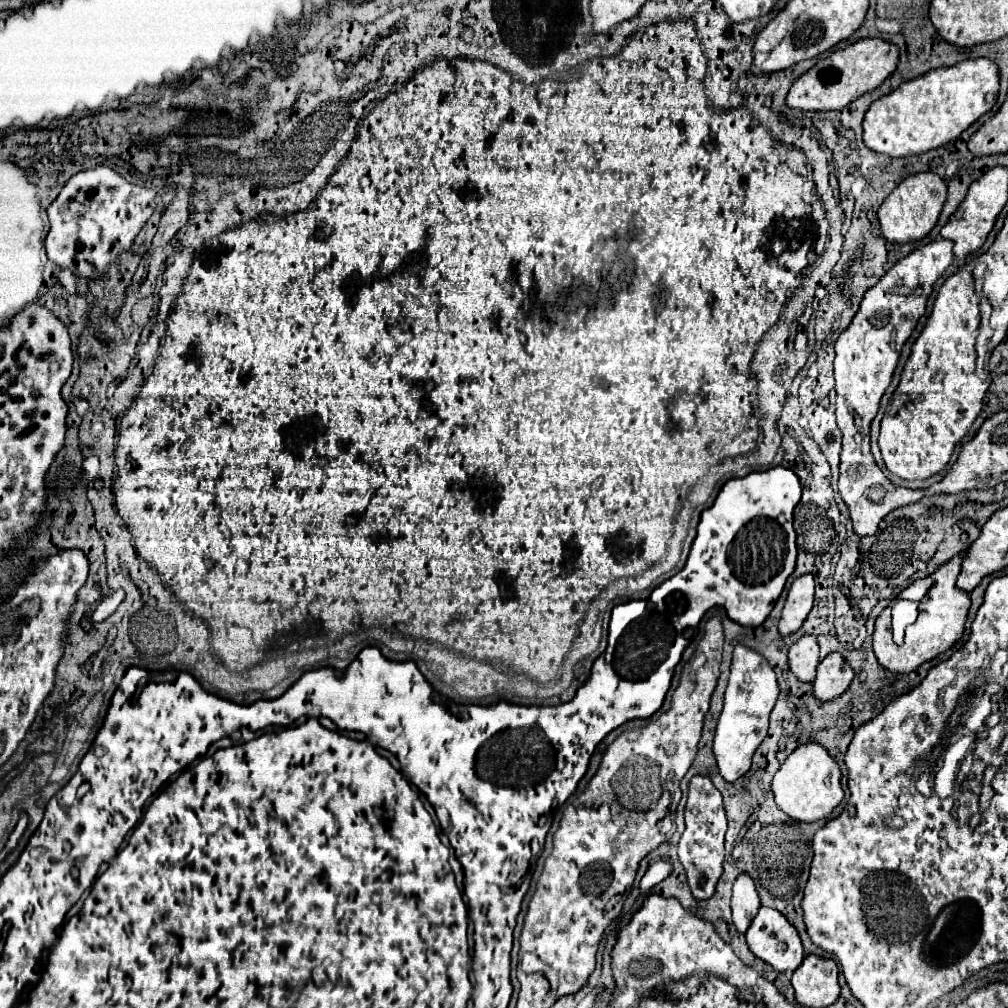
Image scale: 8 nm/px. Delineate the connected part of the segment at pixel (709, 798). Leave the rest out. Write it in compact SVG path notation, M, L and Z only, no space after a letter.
M692 777L688 785L688 803L684 811L686 819L686 831L680 837L678 843L678 859L686 871L688 885L692 889L692 895L698 901L710 899L716 891L716 883L722 875L722 861L724 861L724 835L728 829L726 813L722 805L722 795L712 785L708 777Z

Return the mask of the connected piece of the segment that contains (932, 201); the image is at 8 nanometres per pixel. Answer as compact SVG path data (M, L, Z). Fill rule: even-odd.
M916 173L906 177L880 205L878 221L884 239L890 243L912 243L922 241L938 221L942 205L946 201L946 183L936 173Z

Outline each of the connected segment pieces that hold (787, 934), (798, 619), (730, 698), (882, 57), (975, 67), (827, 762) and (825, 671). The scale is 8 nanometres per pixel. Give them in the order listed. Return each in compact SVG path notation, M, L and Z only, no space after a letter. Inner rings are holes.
M760 907L750 929L746 931L746 941L758 959L782 973L794 971L804 959L798 931L776 909Z
M806 573L796 577L788 591L782 619L778 625L782 635L790 635L800 629L800 625L804 623L804 619L812 609L812 601L814 601L814 575Z
M736 645L732 655L730 679L724 695L724 709L720 713L714 739L714 755L718 761L718 769L726 781L732 783L750 769L752 755L766 737L768 715L776 699L778 699L778 683L768 661L760 653L744 645Z
M860 39L844 49L834 51L826 59L818 61L810 71L798 77L788 95L786 105L800 111L838 111L844 109L848 103L858 99L860 95L876 89L894 69L898 63L898 47L890 45L882 39Z
M968 59L954 67L928 71L874 101L864 115L864 143L888 157L920 155L960 137L998 99L998 69L990 59Z
M808 743L800 745L780 767L772 781L772 793L780 811L788 817L804 823L812 823L818 819L826 819L842 801L844 793L840 787L840 769L834 759L824 751L822 745Z
M830 653L818 665L816 679L812 681L812 693L822 703L834 701L848 689L852 677L854 673L848 661L838 653Z

